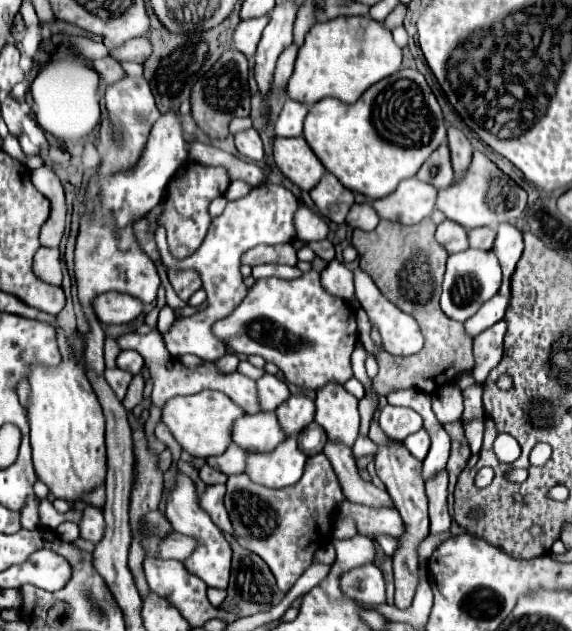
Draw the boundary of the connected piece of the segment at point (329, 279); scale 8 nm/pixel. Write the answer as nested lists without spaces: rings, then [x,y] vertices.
[[[330,261],[328,267],[322,271],[322,285],[336,297],[350,301],[355,296],[354,275],[346,269],[340,261]]]

